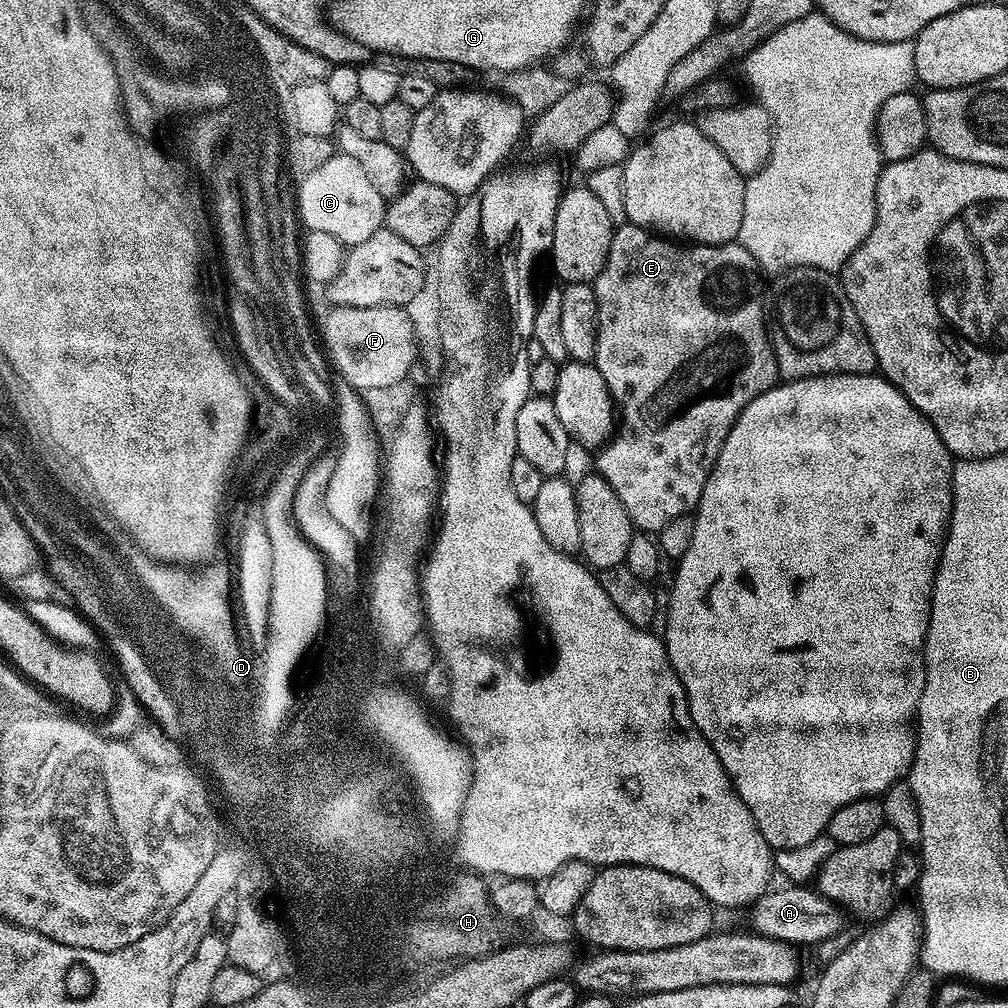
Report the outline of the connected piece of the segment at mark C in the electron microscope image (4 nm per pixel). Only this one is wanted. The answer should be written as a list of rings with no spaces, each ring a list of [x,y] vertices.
[[[335,154],[318,170],[303,177],[299,184],[298,216],[307,231],[322,230],[334,234],[341,244],[351,246],[366,242],[370,234],[385,227],[386,197],[374,190],[374,182],[370,182],[366,170],[362,170],[354,158]]]

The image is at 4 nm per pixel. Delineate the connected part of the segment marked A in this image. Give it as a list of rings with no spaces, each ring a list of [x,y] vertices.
[[[773,887],[764,895],[759,896],[755,904],[751,905],[751,931],[755,932],[757,936],[785,940],[788,944],[797,946],[820,944],[823,940],[830,939],[840,928],[841,909],[831,904],[826,897],[820,895],[819,891],[813,890],[811,887],[787,887]]]

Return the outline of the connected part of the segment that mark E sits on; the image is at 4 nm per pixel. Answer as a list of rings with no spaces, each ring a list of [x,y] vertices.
[[[631,222],[617,227],[612,233],[610,254],[606,258],[606,266],[594,281],[598,298],[598,330],[596,331],[596,368],[612,395],[618,409],[618,431],[609,439],[606,446],[599,449],[600,457],[596,460],[595,471],[618,494],[622,506],[626,506],[626,514],[633,525],[641,533],[656,534],[666,522],[679,521],[695,509],[702,498],[702,490],[706,486],[706,478],[734,426],[734,422],[766,390],[775,388],[780,371],[776,365],[776,355],[772,349],[770,328],[766,323],[766,296],[764,300],[764,280],[760,261],[750,254],[738,242],[730,244],[694,244],[691,242],[673,242],[660,234],[650,234],[647,228],[639,228]]]

